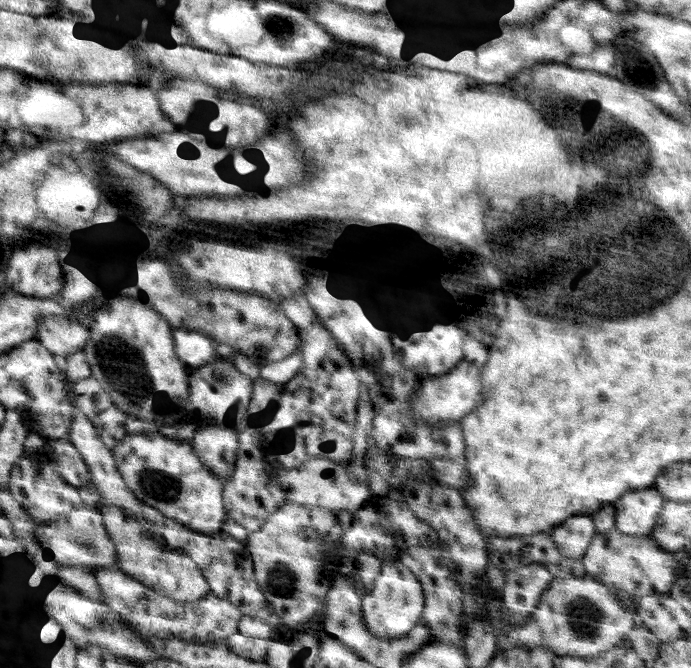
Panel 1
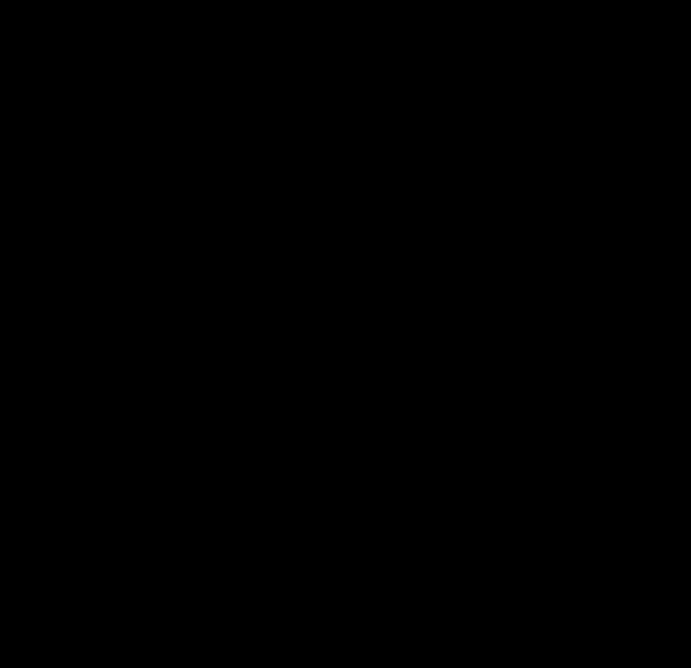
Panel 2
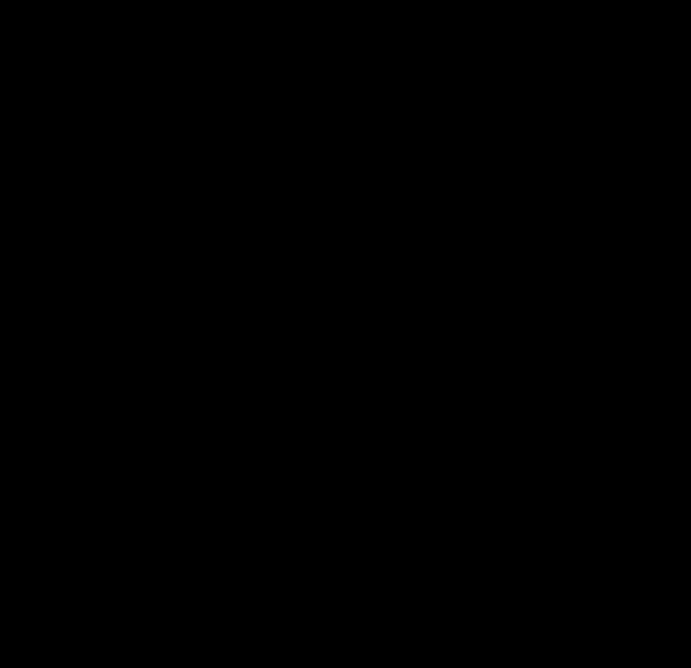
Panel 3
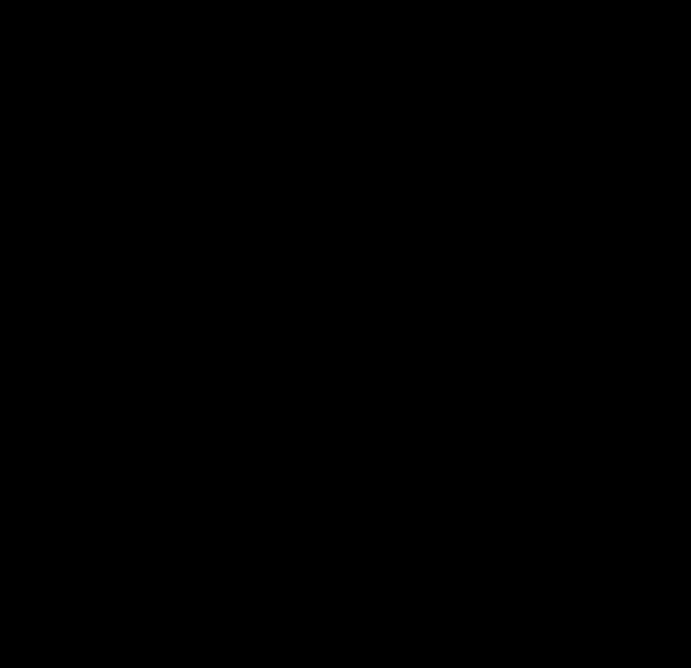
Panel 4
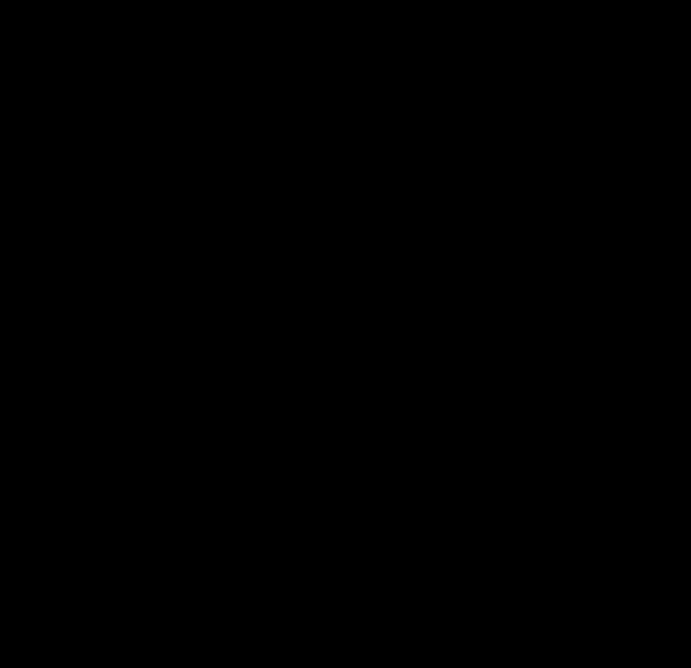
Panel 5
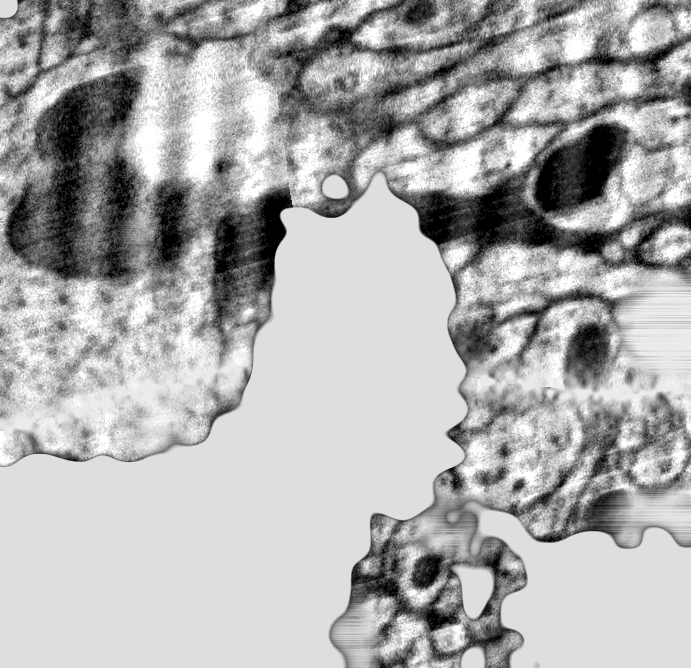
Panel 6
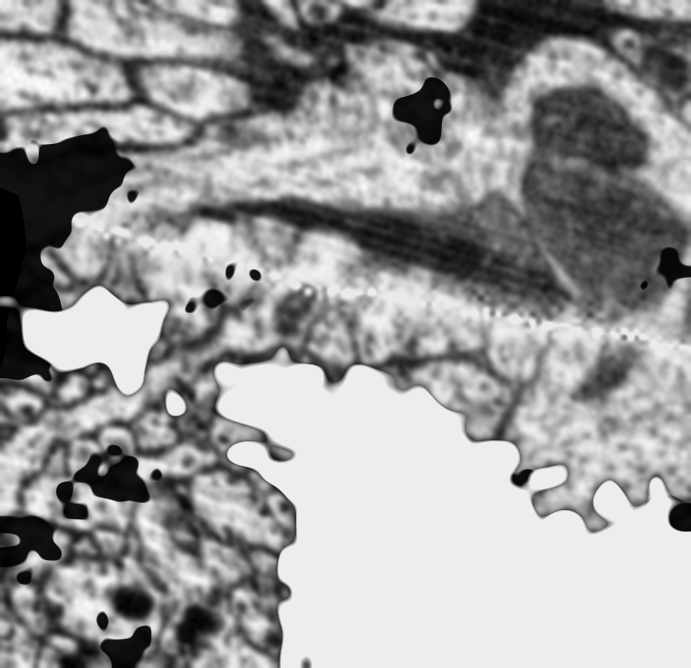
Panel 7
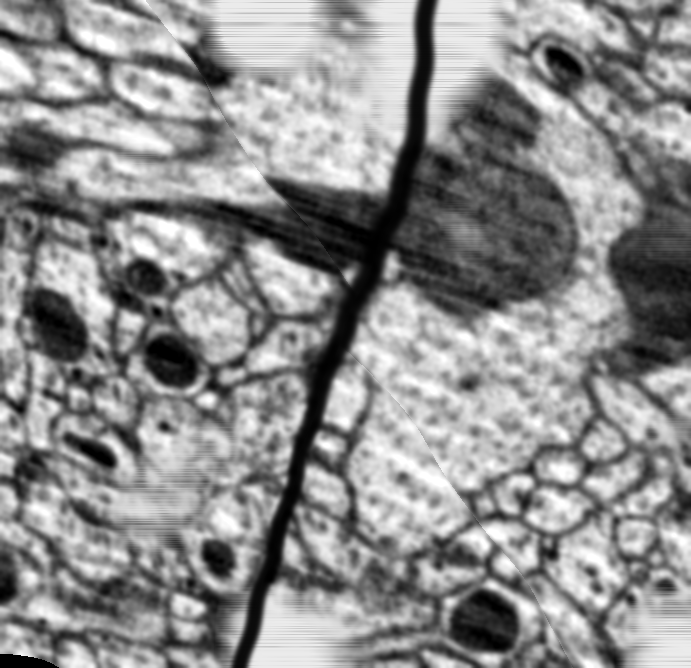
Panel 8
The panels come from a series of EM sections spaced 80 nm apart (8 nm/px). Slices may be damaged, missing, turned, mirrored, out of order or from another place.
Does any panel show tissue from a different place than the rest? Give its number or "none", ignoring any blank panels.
none

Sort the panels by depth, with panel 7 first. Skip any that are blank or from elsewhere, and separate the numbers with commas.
7, 8, 1, 6

